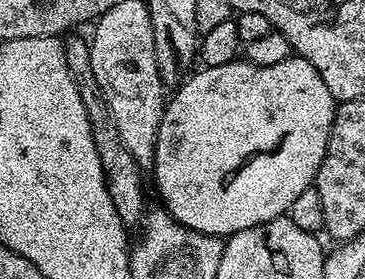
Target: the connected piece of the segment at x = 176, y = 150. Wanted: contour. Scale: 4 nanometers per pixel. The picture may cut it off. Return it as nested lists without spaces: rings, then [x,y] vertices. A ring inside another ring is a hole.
[[[291,54],[284,62],[276,62],[276,66],[256,66],[245,58],[233,60],[224,66],[211,68],[202,66],[177,85],[175,92],[178,93],[175,96],[173,93],[167,99],[166,108],[162,112],[160,130],[156,134],[152,175],[154,175],[154,188],[162,199],[161,207],[177,224],[209,236],[225,238],[240,230],[248,230],[248,226],[260,226],[272,218],[287,215],[298,195],[304,194],[304,190],[313,185],[320,170],[320,162],[324,158],[324,150],[328,146],[328,134],[334,121],[336,101],[328,86],[324,86],[324,78],[316,74],[316,66],[312,66],[312,62],[308,62],[300,55]]]

